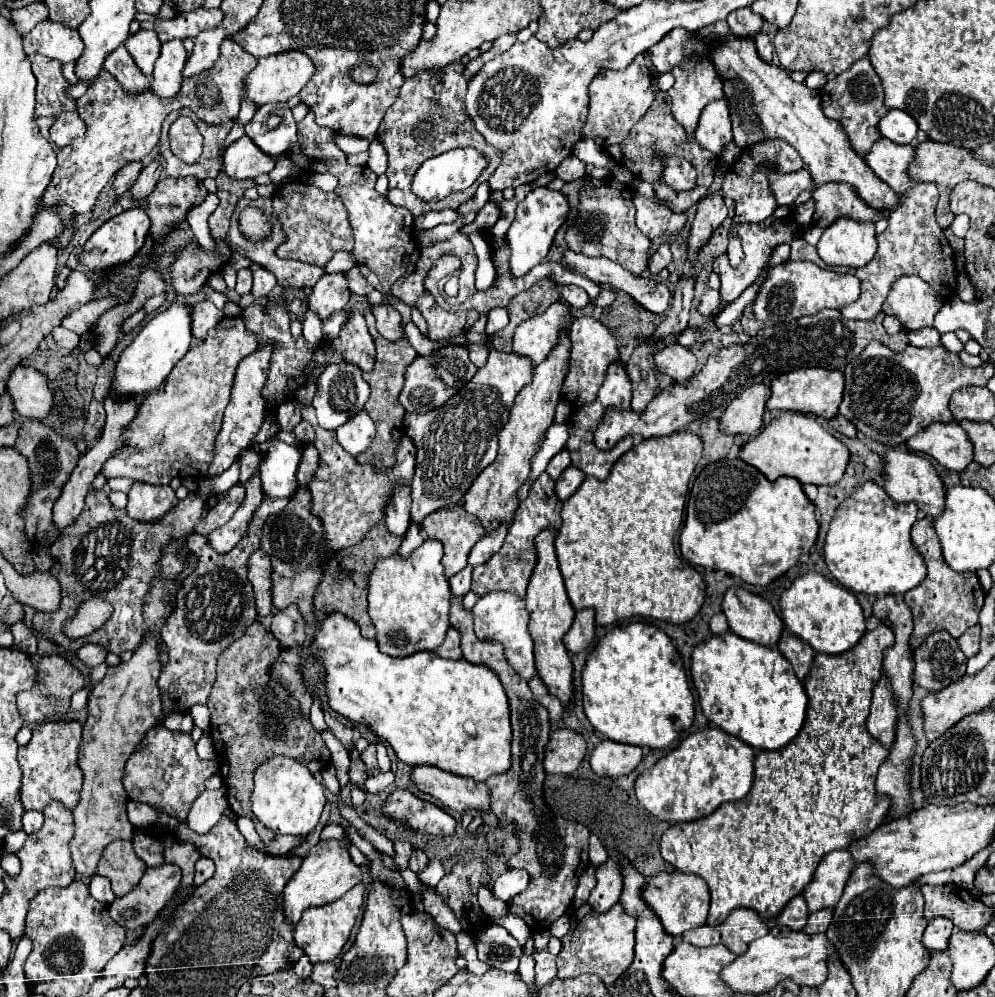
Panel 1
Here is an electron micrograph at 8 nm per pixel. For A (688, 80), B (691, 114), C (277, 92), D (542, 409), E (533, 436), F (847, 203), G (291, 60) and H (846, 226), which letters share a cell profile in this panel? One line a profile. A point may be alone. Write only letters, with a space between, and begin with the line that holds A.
A B
C G
D E
F
H

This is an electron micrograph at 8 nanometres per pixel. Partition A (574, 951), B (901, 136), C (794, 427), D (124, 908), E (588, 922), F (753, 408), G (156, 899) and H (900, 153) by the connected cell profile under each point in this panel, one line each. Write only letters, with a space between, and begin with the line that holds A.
A E
B
C
D G
F
H

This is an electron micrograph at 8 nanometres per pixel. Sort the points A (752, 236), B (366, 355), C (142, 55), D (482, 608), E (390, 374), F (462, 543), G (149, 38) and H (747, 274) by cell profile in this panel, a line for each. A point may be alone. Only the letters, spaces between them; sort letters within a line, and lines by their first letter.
A H
B
C G
D
E
F

